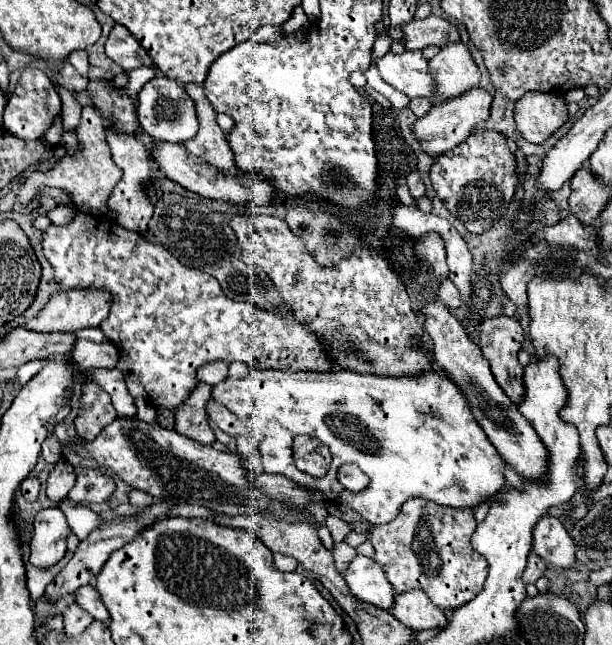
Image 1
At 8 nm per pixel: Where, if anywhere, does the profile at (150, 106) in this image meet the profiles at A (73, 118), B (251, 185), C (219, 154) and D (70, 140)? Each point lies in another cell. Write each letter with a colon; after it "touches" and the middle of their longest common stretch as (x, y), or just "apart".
A: apart
B: touches (169, 142)
C: touches (195, 112)
D: apart

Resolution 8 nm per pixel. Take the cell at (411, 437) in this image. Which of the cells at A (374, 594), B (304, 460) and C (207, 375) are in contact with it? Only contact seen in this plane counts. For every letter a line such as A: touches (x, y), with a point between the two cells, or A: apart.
A: apart
B: touches (323, 444)
C: touches (221, 381)

